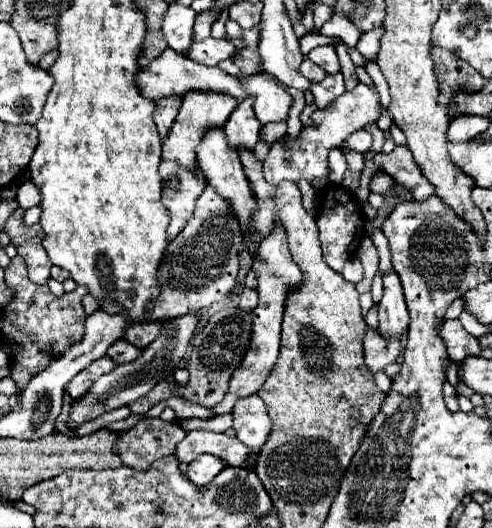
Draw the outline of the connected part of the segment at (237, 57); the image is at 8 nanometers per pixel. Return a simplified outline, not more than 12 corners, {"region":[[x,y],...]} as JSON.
{"region":[[259,26],[243,30],[245,46],[218,67],[237,78],[259,74]]}

